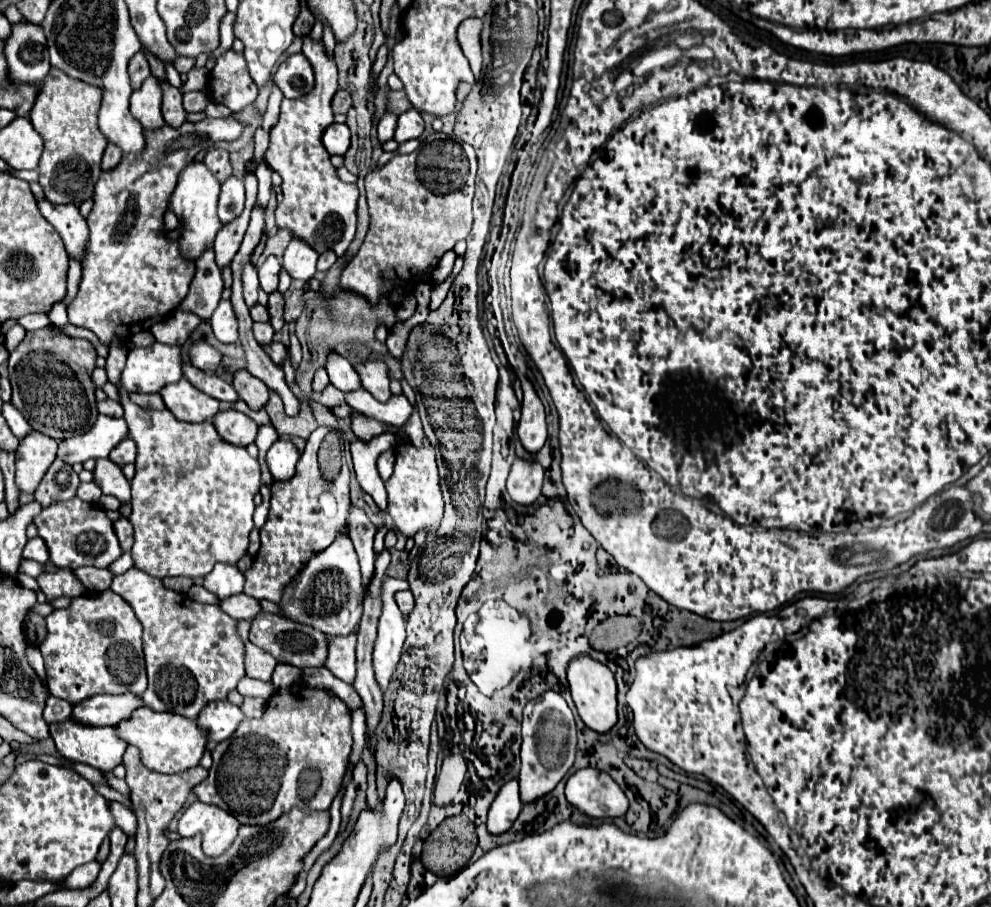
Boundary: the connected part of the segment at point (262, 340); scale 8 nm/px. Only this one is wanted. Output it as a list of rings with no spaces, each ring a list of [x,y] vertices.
[[[253,324],[253,334],[255,334],[255,340],[261,344],[261,346],[267,346],[273,342],[273,328],[271,324]]]

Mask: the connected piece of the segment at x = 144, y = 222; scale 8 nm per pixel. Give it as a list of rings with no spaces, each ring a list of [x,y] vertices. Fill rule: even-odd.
[[[233,114],[219,120],[201,120],[201,122],[185,122],[179,128],[163,126],[157,132],[147,132],[147,154],[143,160],[121,160],[117,168],[111,172],[103,172],[95,184],[95,206],[87,216],[87,224],[91,228],[91,244],[87,246],[87,260],[83,260],[83,280],[79,284],[77,298],[69,304],[67,314],[69,322],[75,326],[83,326],[93,330],[103,344],[109,344],[117,334],[127,340],[137,330],[149,330],[151,324],[163,320],[167,314],[179,306],[179,302],[187,296],[189,284],[193,280],[195,270],[183,264],[183,256],[179,256],[177,242],[169,242],[163,228],[163,214],[169,204],[169,196],[177,186],[177,178],[181,170],[199,154],[211,148],[215,142],[233,142],[245,132],[247,124],[239,122]]]

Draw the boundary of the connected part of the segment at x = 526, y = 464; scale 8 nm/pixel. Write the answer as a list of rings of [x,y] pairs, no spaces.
[[[515,458],[509,478],[507,478],[507,492],[509,496],[523,506],[533,504],[539,498],[543,486],[543,468],[537,460]]]

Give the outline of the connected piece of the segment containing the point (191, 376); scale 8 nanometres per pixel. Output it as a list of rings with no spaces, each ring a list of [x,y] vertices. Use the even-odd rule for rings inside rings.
[[[183,362],[183,376],[197,390],[205,392],[207,396],[213,396],[215,400],[221,400],[221,402],[235,402],[235,400],[239,400],[235,388],[229,382],[225,382],[225,380],[213,376],[213,374],[207,374],[207,372],[203,372],[203,370],[187,364],[187,362]]]

